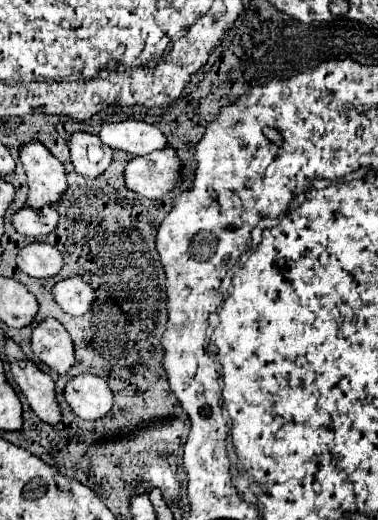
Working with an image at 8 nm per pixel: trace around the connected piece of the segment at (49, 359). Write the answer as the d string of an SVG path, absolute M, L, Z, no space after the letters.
M48 317L34 327L30 345L32 353L58 375L64 375L74 365L72 339L64 325L56 319Z

